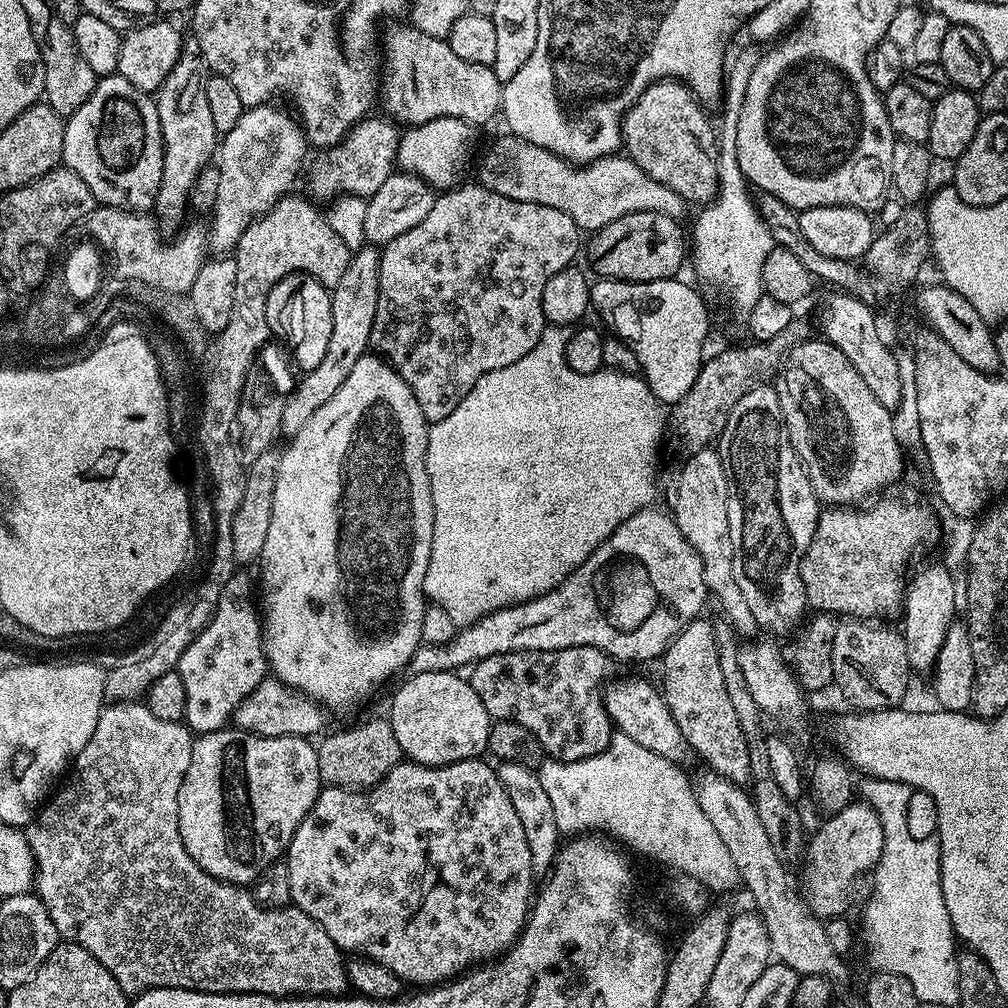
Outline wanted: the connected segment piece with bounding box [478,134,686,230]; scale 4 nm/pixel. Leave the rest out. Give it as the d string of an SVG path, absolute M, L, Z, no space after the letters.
M503 134L488 148L480 160L479 183L491 192L514 198L518 202L534 202L554 206L562 214L570 214L582 230L595 230L606 226L617 216L631 212L661 212L667 216L683 217L686 202L670 186L662 186L629 160L627 155L613 154L593 160L583 166L563 160L558 154L542 146L534 146L511 134Z

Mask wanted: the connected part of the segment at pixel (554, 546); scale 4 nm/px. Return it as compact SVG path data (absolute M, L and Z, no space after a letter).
M545 327L544 333L538 338L538 346L534 346L530 354L518 358L518 362L510 362L510 366L502 366L478 378L470 394L458 402L455 410L429 427L424 461L434 502L434 542L430 546L430 566L424 579L424 594L435 607L446 610L457 626L472 624L499 608L509 608L511 604L521 604L554 590L578 565L590 558L598 545L614 534L618 525L655 501L652 499L656 496L656 451L664 440L665 405L656 399L639 375L631 376L611 370L578 374L570 370L564 360L565 343L566 332L563 327Z

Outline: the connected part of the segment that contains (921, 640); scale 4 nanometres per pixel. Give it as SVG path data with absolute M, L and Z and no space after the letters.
M943 562L928 564L925 568L918 569L913 576L911 573L904 590L902 605L902 617L904 616L902 631L908 651L909 669L916 671L917 668L924 674L931 673L936 667L938 650L942 650L942 642L946 638L948 627L954 623L956 615L953 583Z

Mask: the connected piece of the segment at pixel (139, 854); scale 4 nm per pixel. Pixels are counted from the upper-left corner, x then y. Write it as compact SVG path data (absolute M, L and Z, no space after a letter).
M112 702L100 711L98 726L94 726L94 734L90 734L90 742L86 742L86 746L82 746L82 750L76 755L75 761L70 768L70 775L59 785L58 791L55 795L53 795L51 799L41 807L35 821L29 824L26 829L28 845L32 851L32 857L36 859L36 883L34 888L40 897L40 901L46 906L46 910L54 922L57 933L59 933L65 941L81 944L83 948L90 950L90 954L94 954L94 958L98 958L98 962L102 962L102 966L106 966L106 970L110 970L110 974L114 974L118 986L122 986L122 990L126 994L139 994L150 988L185 988L186 990L194 990L195 992L257 992L258 994L266 994L267 996L345 995L350 988L345 953L341 952L340 947L332 941L330 934L326 934L326 930L322 930L322 926L317 920L310 918L310 914L306 914L303 910L295 906L261 908L260 903L256 901L255 895L253 895L247 887L239 884L228 884L225 880L219 880L210 874L206 874L199 868L199 866L197 866L194 862L194 858L190 858L190 854L186 854L186 846L182 846L182 834L178 830L178 802L176 799L178 798L178 790L182 786L182 778L186 774L186 766L190 766L190 754L192 753L193 739L193 733L189 731L183 723L166 722L163 718L158 718L154 714L150 714L147 703L144 702Z

